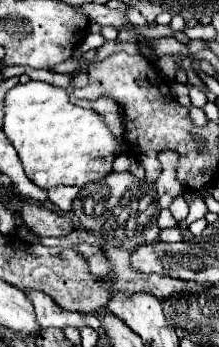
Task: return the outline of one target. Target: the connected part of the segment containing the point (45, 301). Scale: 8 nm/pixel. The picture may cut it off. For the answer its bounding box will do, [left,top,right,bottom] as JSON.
[25,289,83,329]

